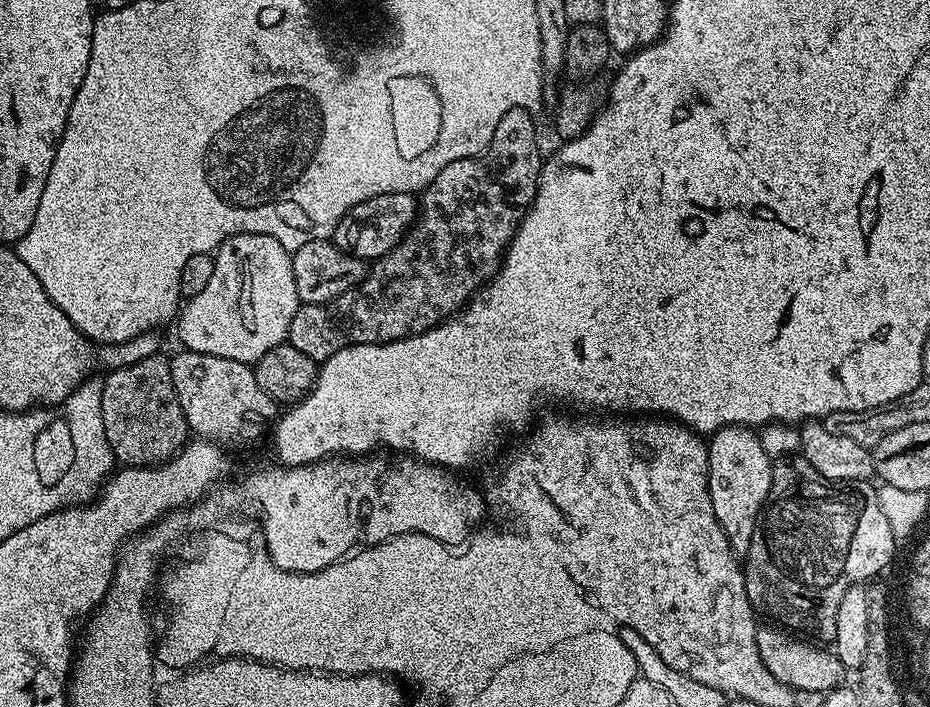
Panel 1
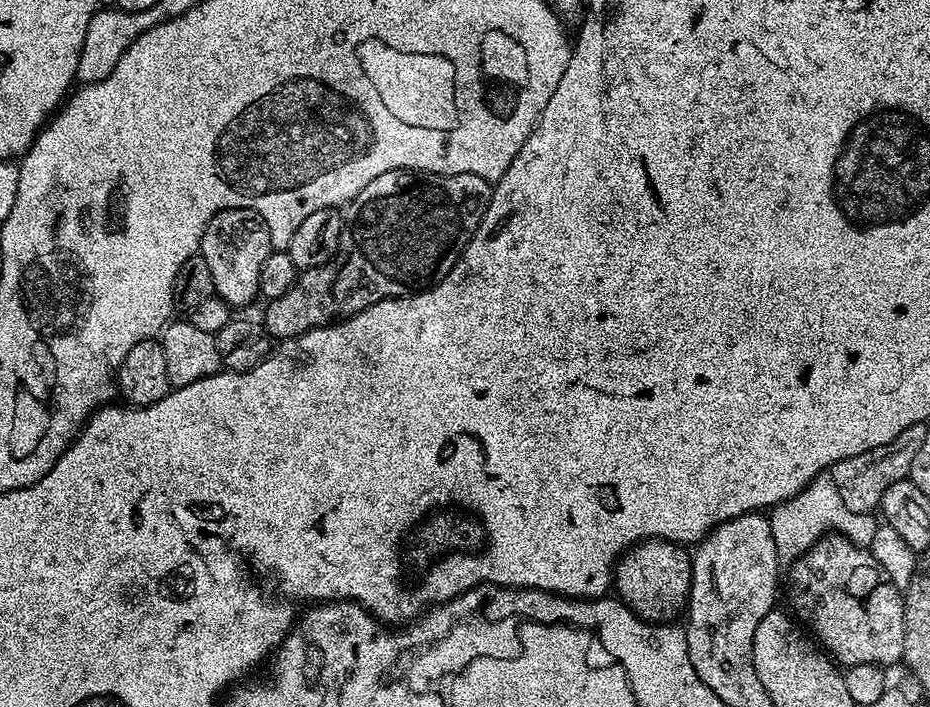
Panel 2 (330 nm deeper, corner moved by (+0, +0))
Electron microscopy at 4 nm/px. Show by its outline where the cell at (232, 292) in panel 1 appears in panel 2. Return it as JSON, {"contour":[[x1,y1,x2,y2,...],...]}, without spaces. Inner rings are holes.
{"contour":[[231,208,225,212,219,212,206,226,206,230,200,239,200,251,198,255,210,266,210,274,214,274,214,286,216,295,233,309,239,310,243,304,248,304,252,299,260,296,260,271,262,262,273,252,270,242,270,230,266,222,253,208]]}

